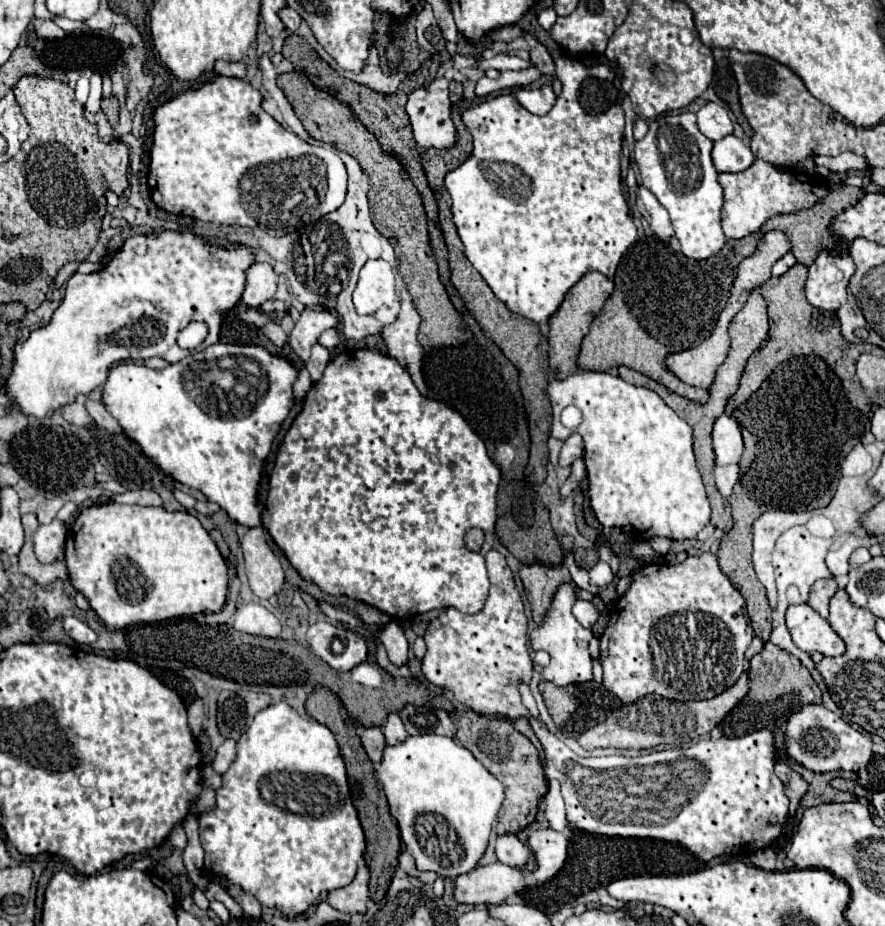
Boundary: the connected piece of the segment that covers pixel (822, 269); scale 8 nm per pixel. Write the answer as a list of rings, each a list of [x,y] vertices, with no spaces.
[[[821,253],[809,265],[805,285],[807,299],[813,307],[835,311],[847,301],[847,285],[851,279],[851,257],[837,257],[837,253]]]

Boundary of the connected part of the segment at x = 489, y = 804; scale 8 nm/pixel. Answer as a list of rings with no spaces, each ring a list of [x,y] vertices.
[[[409,735],[399,745],[387,745],[377,779],[383,785],[391,815],[397,819],[405,849],[415,857],[419,871],[435,871],[439,877],[459,877],[475,869],[487,849],[493,821],[503,803],[503,785],[455,739],[445,735]]]

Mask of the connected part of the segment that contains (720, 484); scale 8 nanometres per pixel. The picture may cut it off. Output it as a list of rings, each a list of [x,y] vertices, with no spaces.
[[[723,465],[715,467],[715,483],[723,497],[733,493],[733,485],[739,481],[739,465]]]

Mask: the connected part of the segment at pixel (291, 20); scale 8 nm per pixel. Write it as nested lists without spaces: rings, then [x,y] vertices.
[[[283,9],[281,13],[279,13],[279,17],[281,17],[281,21],[285,23],[285,27],[291,31],[291,33],[295,33],[297,29],[299,29],[299,25],[301,25],[301,17],[299,17],[299,13],[295,11],[295,9]]]

